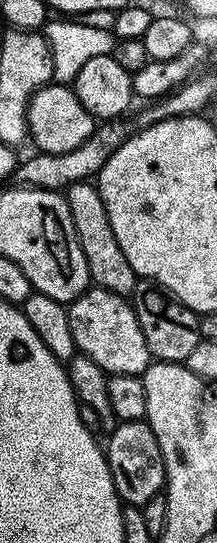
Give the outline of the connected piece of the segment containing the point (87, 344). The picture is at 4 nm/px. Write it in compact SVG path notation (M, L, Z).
M90 286L75 302L68 304L71 327L71 337L80 354L91 357L95 365L99 365L109 375L139 375L144 376L149 368L151 356L147 349L147 340L143 337L143 329L139 329L139 317L135 317L132 302L124 295L116 295L105 288Z

